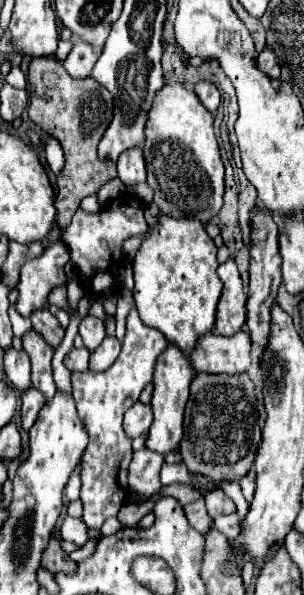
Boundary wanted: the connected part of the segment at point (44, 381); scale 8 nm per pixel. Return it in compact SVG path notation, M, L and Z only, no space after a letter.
M27 331L23 337L23 349L27 351L31 359L31 381L33 387L37 387L47 399L51 399L57 391L55 381L53 381L53 369L51 369L51 357L53 357L53 347L39 335L37 331Z

